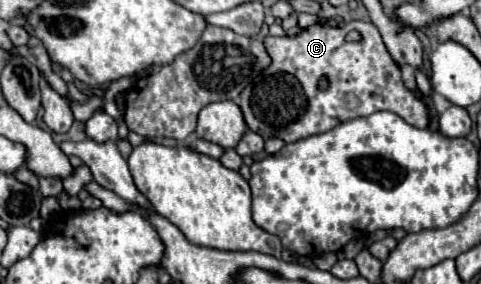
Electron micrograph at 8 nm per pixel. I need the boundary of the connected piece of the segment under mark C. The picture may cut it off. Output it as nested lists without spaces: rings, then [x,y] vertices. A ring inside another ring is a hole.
[[[349,22],[343,28],[315,24],[293,38],[267,36],[265,48],[273,64],[263,72],[263,82],[259,86],[247,86],[243,90],[239,104],[247,128],[255,130],[265,140],[281,138],[285,144],[299,142],[311,134],[333,130],[339,122],[369,116],[379,110],[391,110],[415,128],[427,128],[429,124],[427,106],[415,90],[403,84],[399,66],[395,66],[395,60],[387,54],[383,38],[371,22]],[[351,30],[359,30],[363,42],[347,42],[345,36]],[[321,78],[329,80],[329,88],[319,88]],[[345,92],[357,94],[361,102],[357,110],[347,110],[343,106]]]

